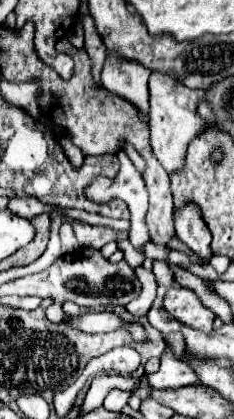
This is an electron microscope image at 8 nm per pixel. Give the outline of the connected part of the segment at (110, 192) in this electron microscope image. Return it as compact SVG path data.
M118 152L120 170L113 179L113 185L95 185L87 187L87 197L97 203L107 203L111 199L121 199L129 205L131 211L131 233L129 241L139 251L145 241L149 241L149 233L145 227L145 215L147 215L147 201L149 193L145 189L145 181L142 175L134 167L130 159L123 153Z

